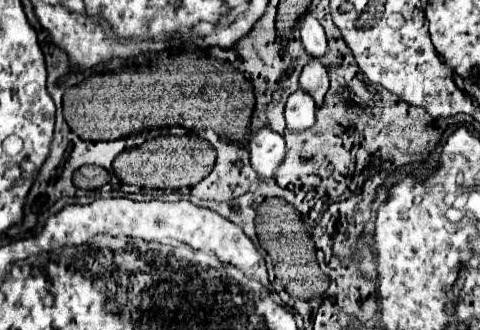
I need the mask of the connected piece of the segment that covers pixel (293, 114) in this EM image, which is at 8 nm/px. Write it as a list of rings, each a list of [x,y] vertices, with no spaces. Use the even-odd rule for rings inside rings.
[[[297,90],[285,104],[285,120],[289,130],[305,130],[315,124],[315,100],[305,92]]]

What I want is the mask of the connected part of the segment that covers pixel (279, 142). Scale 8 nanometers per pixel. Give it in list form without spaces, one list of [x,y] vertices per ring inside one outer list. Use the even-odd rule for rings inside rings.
[[[261,128],[249,138],[249,156],[253,170],[265,178],[271,178],[285,158],[285,142],[277,132]]]

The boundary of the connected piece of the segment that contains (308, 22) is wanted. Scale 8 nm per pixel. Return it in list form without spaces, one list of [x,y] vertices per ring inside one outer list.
[[[305,12],[299,18],[299,32],[301,32],[301,40],[305,50],[313,56],[313,58],[321,58],[327,52],[327,36],[323,32],[323,26],[319,24],[319,20],[313,16],[313,12]]]

